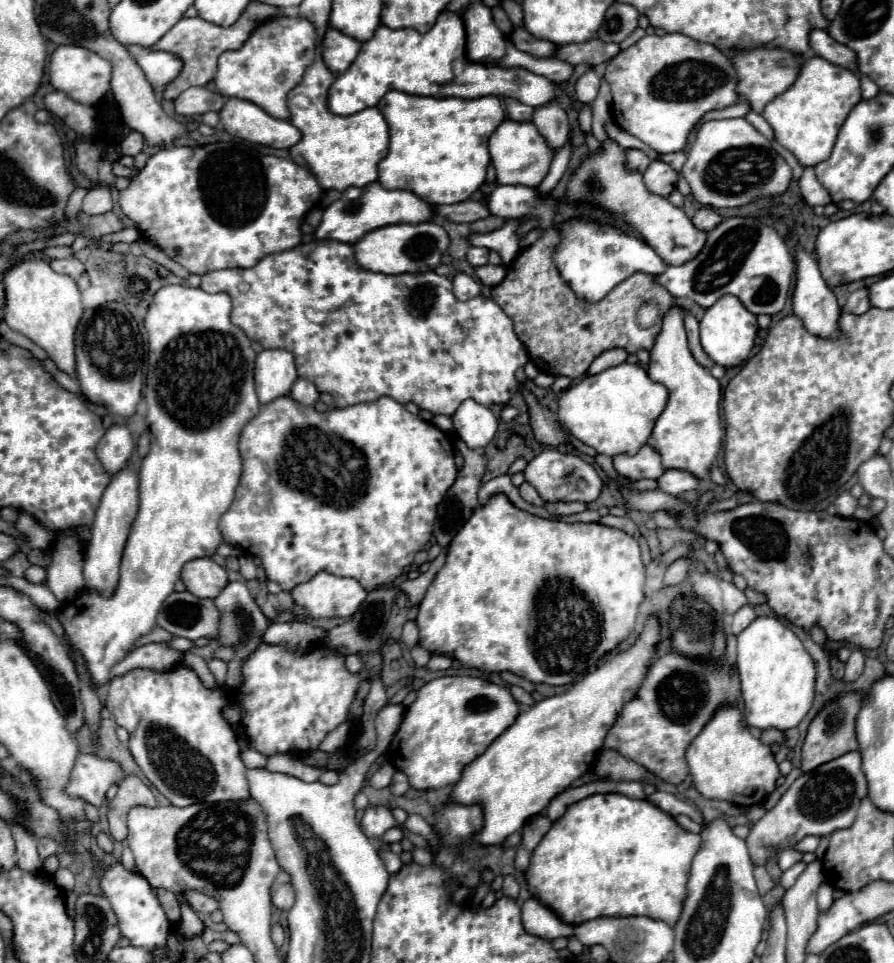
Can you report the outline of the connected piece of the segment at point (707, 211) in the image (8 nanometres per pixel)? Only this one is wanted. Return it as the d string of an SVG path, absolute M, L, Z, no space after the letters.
M702 207L702 209L692 217L694 227L700 229L700 231L706 231L706 233L712 231L720 221L722 221L722 217L720 217L714 209L710 209L710 207Z

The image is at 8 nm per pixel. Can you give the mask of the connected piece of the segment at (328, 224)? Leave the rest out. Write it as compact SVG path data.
M370 183L362 189L352 187L346 189L342 193L342 197L338 201L334 201L322 217L322 223L318 225L318 229L314 231L314 239L324 241L324 239L334 239L340 243L350 243L354 245L356 241L360 241L366 233L370 233L372 229L384 227L384 225L394 225L394 223L416 223L416 221L430 221L434 215L432 205L428 205L426 201L420 201L414 193L396 189L396 191L388 191L382 189L380 183Z

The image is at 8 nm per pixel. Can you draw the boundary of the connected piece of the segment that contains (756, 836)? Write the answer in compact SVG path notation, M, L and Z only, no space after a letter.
M850 751L834 761L820 765L818 769L800 775L782 799L766 811L762 819L752 825L752 831L746 839L748 853L754 863L764 865L768 857L776 855L780 849L790 849L796 841L806 835L830 835L838 829L846 829L854 823L860 801L866 797L866 777L862 773L860 751Z

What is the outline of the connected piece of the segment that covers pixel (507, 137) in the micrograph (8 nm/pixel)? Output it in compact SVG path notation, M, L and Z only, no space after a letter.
M504 121L496 133L492 133L488 141L492 165L496 169L496 181L500 185L526 185L536 187L548 173L548 167L552 163L552 153L548 153L548 145L544 145L544 137L536 133L536 127L532 123L516 123L516 121Z

